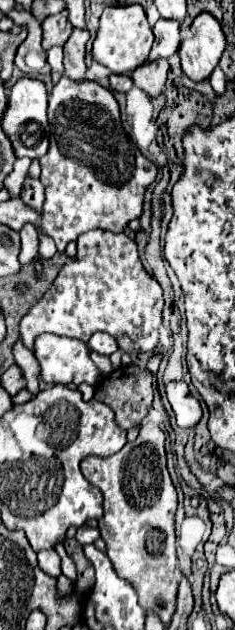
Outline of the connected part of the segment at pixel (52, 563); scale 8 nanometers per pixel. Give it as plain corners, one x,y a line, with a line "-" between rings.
51,549
51,551
41,551
41,553
37,553
39,555
39,567
45,571
45,573
49,573
49,575
53,575
53,577
59,577
61,575
61,565
59,565
59,555

